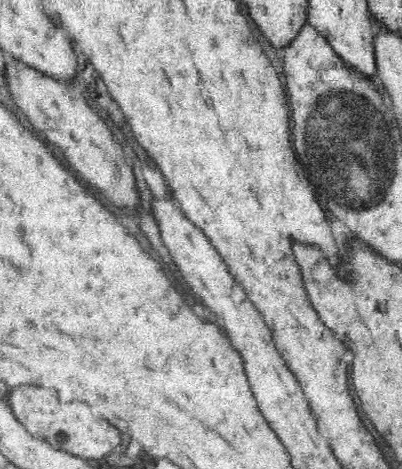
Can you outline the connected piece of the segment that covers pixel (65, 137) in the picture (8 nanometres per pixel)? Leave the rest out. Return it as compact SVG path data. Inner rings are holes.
M6 56L6 77L11 98L30 120L32 128L40 130L48 142L64 150L64 158L70 166L74 166L74 172L88 184L94 184L94 188L98 188L112 204L120 208L126 206L128 210L138 206L140 216L142 205L131 164L124 158L120 144L112 138L112 132L96 113L90 99L76 94L72 89L75 86L73 83L52 80L52 77L44 76L44 73L36 72L36 69L28 68L28 65L12 60L10 56Z

